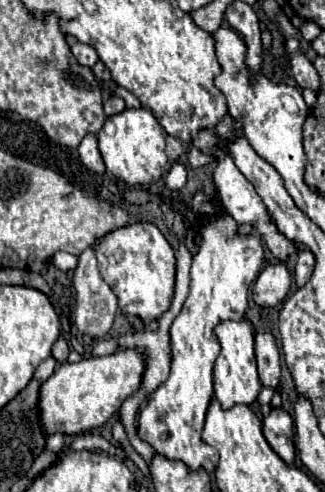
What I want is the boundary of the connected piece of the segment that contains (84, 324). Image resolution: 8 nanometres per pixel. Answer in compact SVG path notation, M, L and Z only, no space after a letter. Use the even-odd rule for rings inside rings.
M90 246L78 256L78 264L76 264L76 270L72 274L72 286L74 286L74 322L76 322L76 328L82 334L88 334L92 338L104 336L112 328L118 302L116 302L116 296L110 290L110 286L102 280L98 266L96 266L94 250Z

